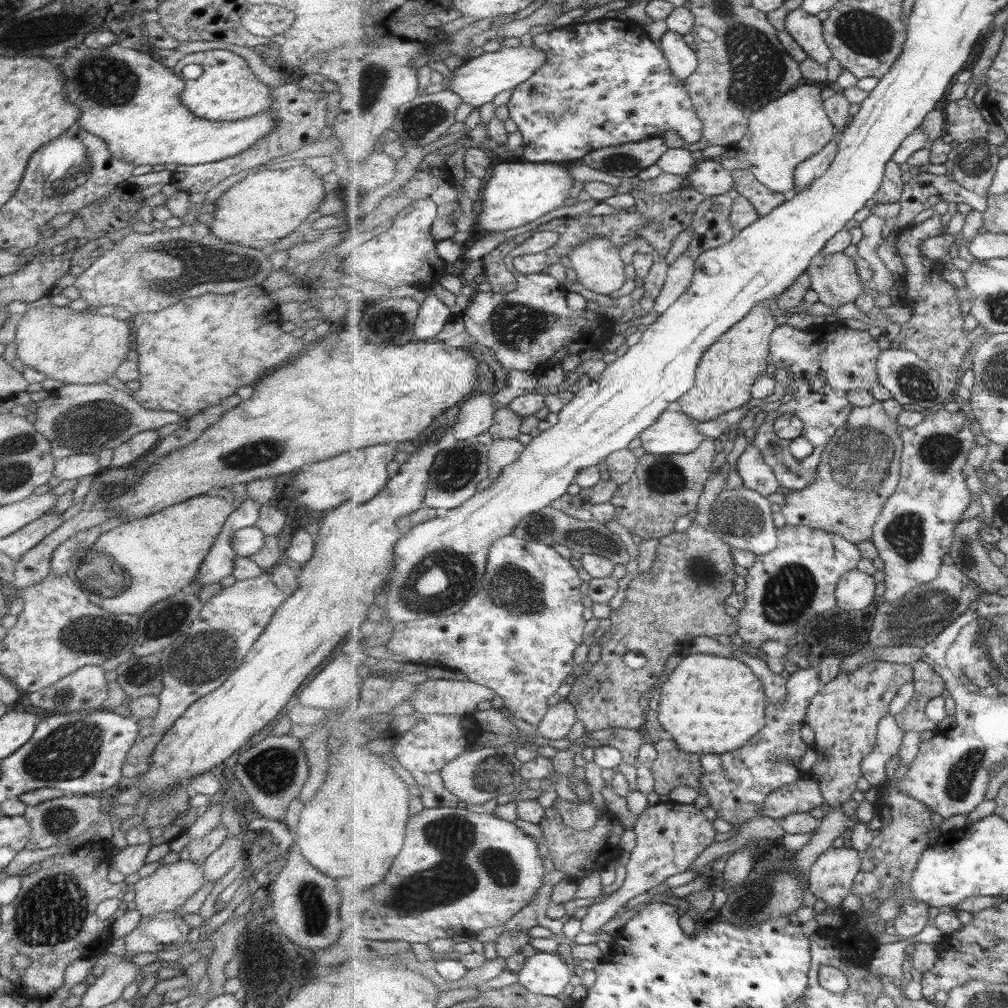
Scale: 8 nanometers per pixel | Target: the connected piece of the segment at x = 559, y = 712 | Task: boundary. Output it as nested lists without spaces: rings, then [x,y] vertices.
[[[565,699],[561,704],[550,708],[550,713],[537,729],[546,739],[569,739],[569,735],[579,721],[577,709]]]

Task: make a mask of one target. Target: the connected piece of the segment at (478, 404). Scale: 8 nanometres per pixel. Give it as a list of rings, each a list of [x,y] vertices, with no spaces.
[[[490,392],[471,397],[461,408],[458,422],[452,428],[455,438],[475,439],[480,434],[490,432],[497,413],[494,401],[494,394]]]

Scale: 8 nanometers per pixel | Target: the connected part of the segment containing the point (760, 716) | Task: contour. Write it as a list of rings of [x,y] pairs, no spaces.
[[[690,654],[673,671],[662,692],[660,703],[662,727],[673,735],[679,743],[679,748],[685,752],[722,756],[747,746],[769,724],[771,703],[766,686],[754,669],[738,658],[726,658],[716,654]]]

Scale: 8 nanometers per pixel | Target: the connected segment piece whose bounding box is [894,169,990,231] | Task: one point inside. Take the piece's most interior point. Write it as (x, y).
(922, 192)

